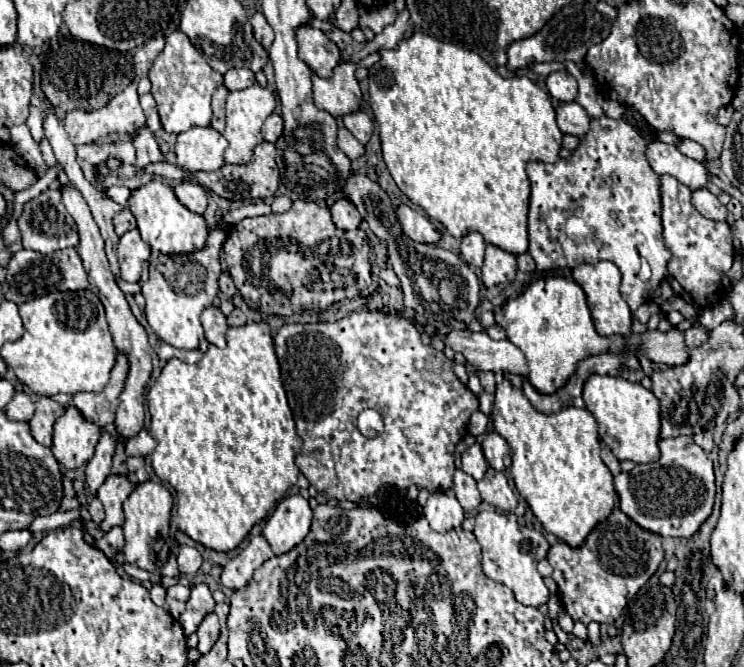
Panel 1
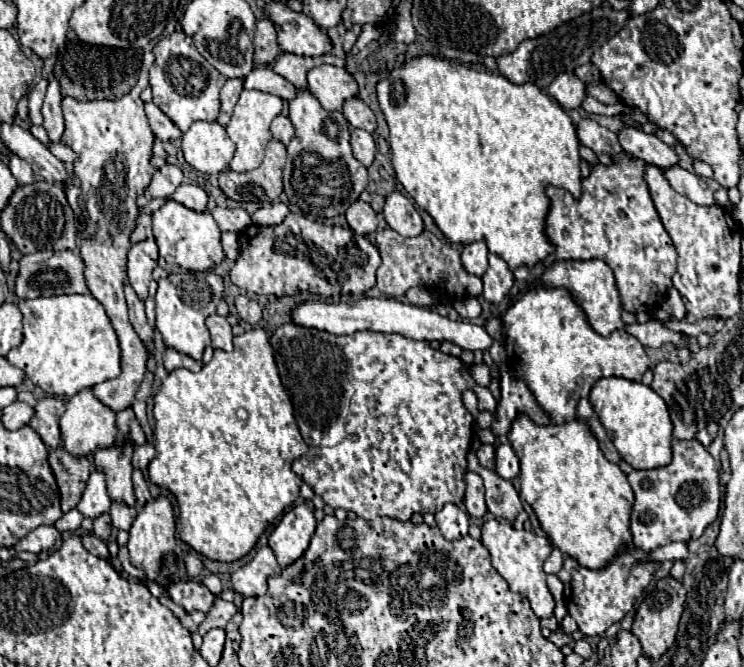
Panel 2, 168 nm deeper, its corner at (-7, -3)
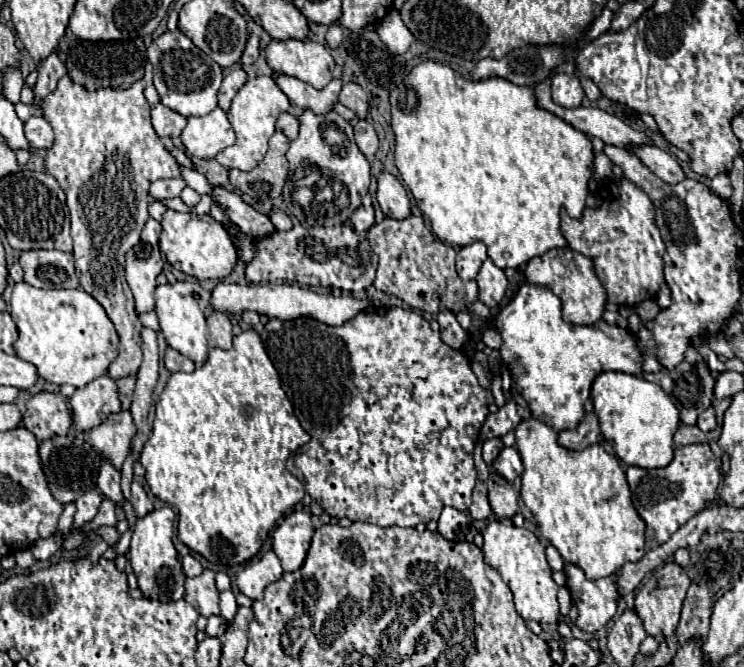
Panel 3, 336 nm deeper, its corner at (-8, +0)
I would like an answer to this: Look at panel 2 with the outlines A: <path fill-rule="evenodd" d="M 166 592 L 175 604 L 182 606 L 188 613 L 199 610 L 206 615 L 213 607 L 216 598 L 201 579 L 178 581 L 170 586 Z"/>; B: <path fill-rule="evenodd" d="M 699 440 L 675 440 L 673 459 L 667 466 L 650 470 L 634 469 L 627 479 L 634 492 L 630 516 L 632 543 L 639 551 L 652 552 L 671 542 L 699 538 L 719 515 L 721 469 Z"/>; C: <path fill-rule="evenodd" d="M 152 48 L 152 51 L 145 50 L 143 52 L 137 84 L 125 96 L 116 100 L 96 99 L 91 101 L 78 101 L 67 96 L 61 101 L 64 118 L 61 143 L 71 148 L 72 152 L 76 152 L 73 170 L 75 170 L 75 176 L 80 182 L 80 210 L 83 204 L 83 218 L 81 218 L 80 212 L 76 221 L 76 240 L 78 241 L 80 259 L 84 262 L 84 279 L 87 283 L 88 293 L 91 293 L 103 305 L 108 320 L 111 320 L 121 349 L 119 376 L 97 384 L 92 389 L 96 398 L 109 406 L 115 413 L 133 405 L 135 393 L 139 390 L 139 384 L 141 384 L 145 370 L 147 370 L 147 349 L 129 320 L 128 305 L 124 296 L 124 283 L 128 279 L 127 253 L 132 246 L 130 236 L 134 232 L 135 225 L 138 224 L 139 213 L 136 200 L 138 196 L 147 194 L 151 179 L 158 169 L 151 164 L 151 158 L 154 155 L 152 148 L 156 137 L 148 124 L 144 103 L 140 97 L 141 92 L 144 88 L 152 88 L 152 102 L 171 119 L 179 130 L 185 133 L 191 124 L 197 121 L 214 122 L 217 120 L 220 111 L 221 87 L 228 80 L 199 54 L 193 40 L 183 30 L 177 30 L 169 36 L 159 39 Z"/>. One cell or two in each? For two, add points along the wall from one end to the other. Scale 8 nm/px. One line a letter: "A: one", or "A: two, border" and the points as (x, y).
A: one
B: one
C: two, border (152, 50), (154, 60), (149, 68), (150, 86)

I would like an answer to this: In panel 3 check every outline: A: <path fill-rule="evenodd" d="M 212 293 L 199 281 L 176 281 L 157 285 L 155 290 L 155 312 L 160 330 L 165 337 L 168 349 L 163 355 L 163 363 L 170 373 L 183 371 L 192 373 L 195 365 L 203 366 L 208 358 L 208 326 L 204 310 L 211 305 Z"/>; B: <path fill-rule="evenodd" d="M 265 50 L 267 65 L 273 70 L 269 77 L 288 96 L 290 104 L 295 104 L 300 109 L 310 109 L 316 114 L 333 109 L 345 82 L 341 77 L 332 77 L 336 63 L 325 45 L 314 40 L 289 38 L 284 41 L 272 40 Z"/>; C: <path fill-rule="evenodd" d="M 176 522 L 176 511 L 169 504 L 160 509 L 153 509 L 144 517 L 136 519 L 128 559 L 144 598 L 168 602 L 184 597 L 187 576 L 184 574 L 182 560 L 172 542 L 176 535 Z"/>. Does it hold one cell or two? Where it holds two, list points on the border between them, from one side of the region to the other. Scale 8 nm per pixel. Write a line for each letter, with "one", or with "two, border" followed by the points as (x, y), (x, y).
A: two, border (169, 346), (187, 356), (195, 364)
B: two, border (273, 72), (294, 76), (319, 89), (334, 78)
C: one

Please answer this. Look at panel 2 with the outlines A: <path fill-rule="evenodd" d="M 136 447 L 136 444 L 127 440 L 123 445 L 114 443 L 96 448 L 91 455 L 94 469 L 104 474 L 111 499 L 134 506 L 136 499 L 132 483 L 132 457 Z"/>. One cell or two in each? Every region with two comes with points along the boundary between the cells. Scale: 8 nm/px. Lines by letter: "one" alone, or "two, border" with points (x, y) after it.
A: one

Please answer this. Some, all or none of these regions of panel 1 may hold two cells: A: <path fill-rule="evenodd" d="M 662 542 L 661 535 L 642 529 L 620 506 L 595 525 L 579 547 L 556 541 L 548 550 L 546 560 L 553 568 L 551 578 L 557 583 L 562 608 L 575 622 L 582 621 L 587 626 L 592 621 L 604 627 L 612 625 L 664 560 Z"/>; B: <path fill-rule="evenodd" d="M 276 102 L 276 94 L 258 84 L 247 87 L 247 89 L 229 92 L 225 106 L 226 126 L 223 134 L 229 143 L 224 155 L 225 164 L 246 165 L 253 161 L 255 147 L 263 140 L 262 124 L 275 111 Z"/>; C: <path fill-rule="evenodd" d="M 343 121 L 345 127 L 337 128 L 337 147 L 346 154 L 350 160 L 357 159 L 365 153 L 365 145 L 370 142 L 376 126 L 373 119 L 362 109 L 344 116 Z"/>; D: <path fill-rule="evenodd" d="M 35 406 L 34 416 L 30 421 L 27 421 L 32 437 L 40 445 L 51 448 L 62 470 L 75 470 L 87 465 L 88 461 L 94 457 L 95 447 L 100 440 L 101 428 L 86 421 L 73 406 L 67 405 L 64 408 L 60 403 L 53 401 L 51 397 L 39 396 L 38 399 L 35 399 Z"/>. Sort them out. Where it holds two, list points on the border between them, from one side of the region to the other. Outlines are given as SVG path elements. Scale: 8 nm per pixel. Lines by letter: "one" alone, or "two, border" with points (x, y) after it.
A: one
B: one
C: two, border (344, 128), (354, 137), (364, 146)
D: two, border (66, 408), (53, 425), (51, 447)

